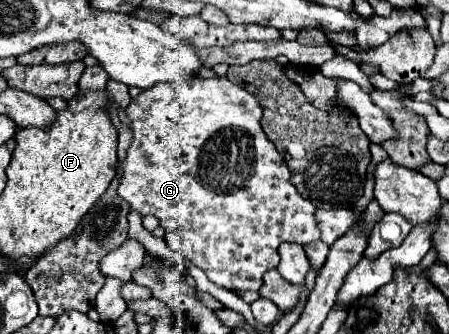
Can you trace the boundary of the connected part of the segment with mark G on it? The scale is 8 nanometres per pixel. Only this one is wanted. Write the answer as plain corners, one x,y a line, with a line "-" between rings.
190,79
184,85
176,85
176,83
160,83
154,89
146,89
142,91
136,99
132,99
132,103
126,109
128,117
132,119
132,131
134,131
134,139
132,145
128,149
128,157
126,161
120,163
124,175
118,187
118,195
122,199
126,199
130,203
130,207
142,215
154,215
160,219
160,227
166,231
166,243
182,253
186,259
190,259
196,267
200,267
208,279
220,287
226,289
252,289
258,291
262,285
262,273
268,269
276,267
276,255
278,255
278,245
280,243
300,243
306,245
310,241
318,241
320,233
318,227
314,225
314,205
310,205
310,201
306,201
304,197
300,197
300,193
296,191
296,187
290,183
290,171
282,159
282,155
276,151
276,147
268,141
266,133
260,127
260,117
262,117
262,107
258,105
256,97
250,95
246,89
230,83
228,79

